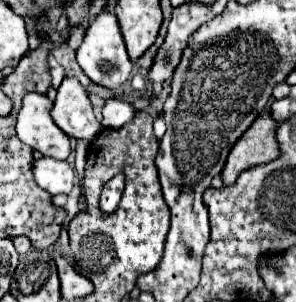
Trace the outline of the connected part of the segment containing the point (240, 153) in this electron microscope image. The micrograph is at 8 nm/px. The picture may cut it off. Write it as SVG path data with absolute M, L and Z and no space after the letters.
M260 116L228 154L226 166L222 170L224 186L234 184L244 170L272 162L276 160L276 156L280 156L276 142L276 122L270 116Z

